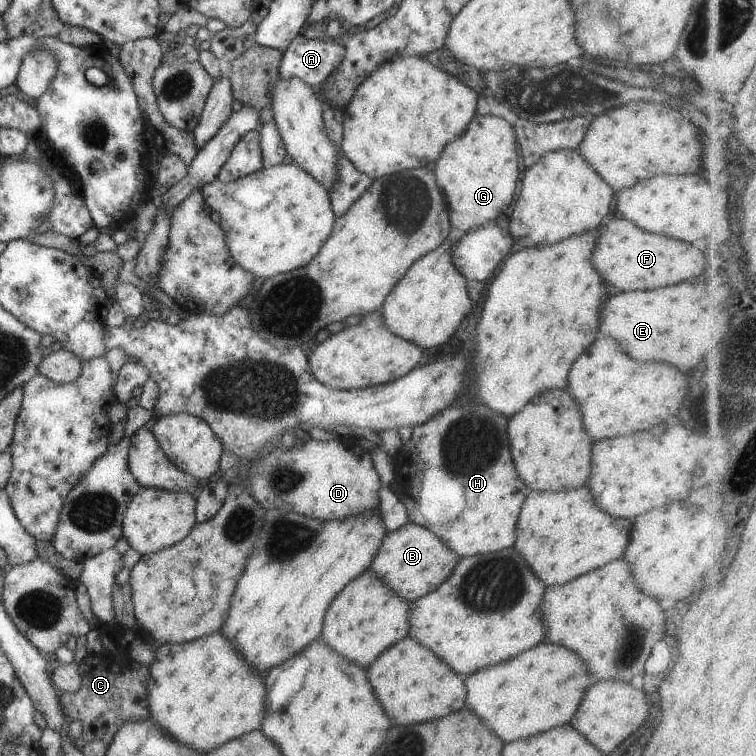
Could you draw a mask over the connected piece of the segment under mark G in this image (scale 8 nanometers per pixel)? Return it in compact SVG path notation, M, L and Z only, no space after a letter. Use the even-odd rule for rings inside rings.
M473 115L467 123L465 130L459 137L451 139L438 154L434 161L434 177L437 186L442 192L448 219L453 230L459 233L467 233L481 226L484 222L495 220L503 210L511 205L511 194L515 190L515 182L519 176L519 164L515 151L516 134L501 116L497 115Z

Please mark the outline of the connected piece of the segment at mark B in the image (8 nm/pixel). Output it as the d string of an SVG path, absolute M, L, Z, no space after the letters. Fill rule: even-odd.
M408 520L394 531L386 531L369 570L410 603L437 588L451 575L459 559L460 556L448 549L435 533Z

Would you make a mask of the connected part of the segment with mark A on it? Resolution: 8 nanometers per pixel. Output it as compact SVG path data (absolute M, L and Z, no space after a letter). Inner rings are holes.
M299 34L284 48L278 73L280 79L299 78L316 88L331 70L341 64L343 58L344 46L337 40L329 36L307 39Z

